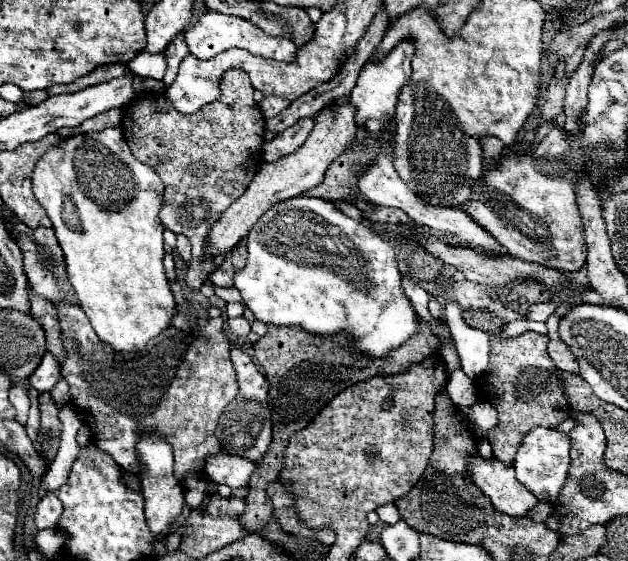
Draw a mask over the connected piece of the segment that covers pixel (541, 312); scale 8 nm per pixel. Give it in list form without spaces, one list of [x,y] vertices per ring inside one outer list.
[[[551,299],[546,303],[532,305],[532,307],[530,307],[530,311],[528,311],[528,319],[537,322],[546,322],[549,316],[555,312],[559,303],[561,303],[561,300]]]

